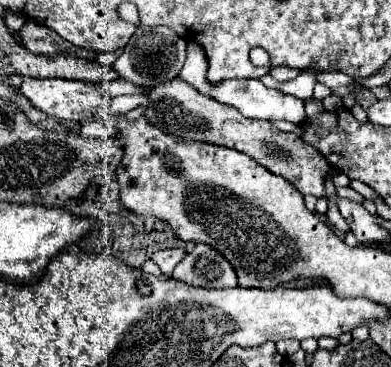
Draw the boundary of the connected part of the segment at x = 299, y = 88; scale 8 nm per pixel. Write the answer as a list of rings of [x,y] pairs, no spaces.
[[[300,73],[300,75],[298,75],[296,79],[292,79],[292,81],[278,83],[278,81],[274,81],[274,77],[266,75],[266,77],[262,77],[262,83],[264,83],[266,87],[280,89],[282,93],[288,93],[288,95],[294,95],[294,97],[306,101],[306,99],[312,99],[312,89],[314,89],[316,77],[314,77],[314,73]]]

